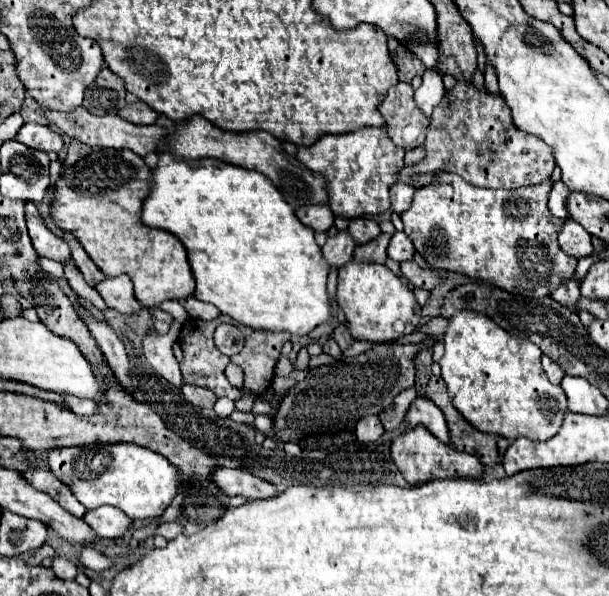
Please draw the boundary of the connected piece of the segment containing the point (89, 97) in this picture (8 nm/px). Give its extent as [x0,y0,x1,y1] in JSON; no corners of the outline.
[83,66,125,112]

